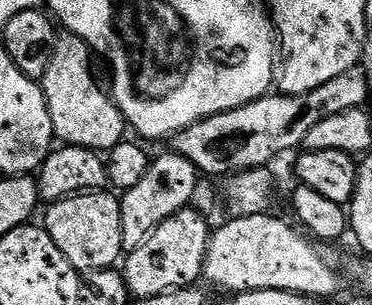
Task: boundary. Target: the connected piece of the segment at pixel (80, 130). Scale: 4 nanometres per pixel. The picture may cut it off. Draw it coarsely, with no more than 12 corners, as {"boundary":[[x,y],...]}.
{"boundary":[[55,39],[41,88],[63,145],[110,151],[129,126],[91,49]]}

